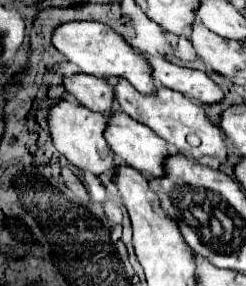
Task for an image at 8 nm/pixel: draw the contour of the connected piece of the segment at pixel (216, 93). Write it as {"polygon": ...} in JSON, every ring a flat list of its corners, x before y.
{"polygon":[[143,54,143,56,151,62,153,78,157,80,157,84,177,90,187,98,193,98,193,102,201,106,219,104,225,98,223,90,205,72,175,66,159,56,149,56,149,54]]}

